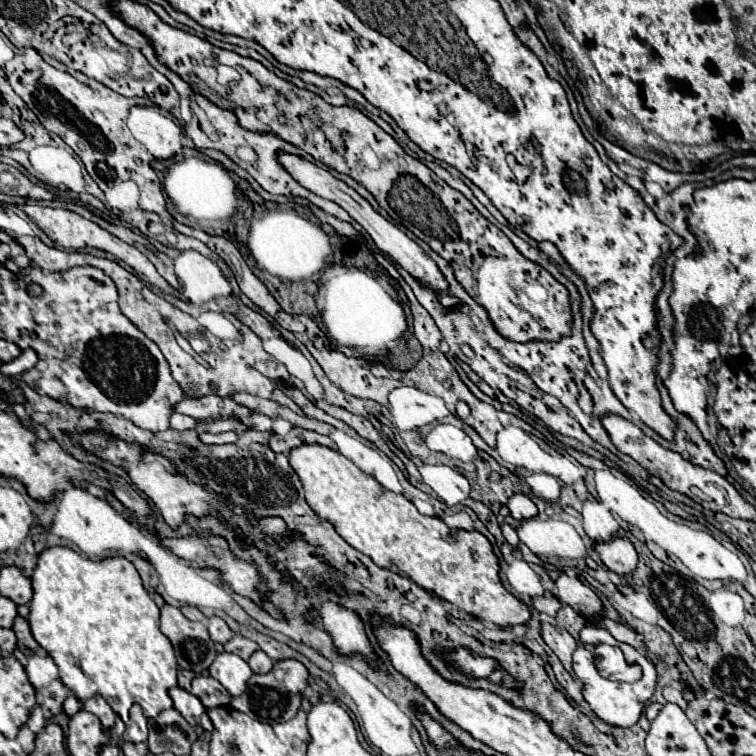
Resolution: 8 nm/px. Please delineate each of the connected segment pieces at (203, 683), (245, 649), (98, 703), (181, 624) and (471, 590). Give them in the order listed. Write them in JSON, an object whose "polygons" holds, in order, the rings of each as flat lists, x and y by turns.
{"polygons":[[[197,676,197,678,193,678,191,684,193,684,191,694,195,694,205,708,229,706,231,704,231,696,211,676]],[[235,634,235,636,225,644,225,652,233,652,233,654,241,656,243,660,249,660,249,656,251,656,255,650,259,650,259,646,257,646,253,640,249,640,249,638,245,638,245,636,239,636,239,634]],[[93,696,93,700,85,700,85,702,83,702,83,708,85,708,87,712,95,714,105,728,111,728,111,726,115,724,115,718,117,718,117,716,115,716,115,712,109,708,109,704,105,702,103,696]],[[165,604,161,608,161,632,171,640,181,668,197,674,207,672,215,658,215,648,201,622,191,622,179,608]],[[303,444,299,448,293,448,289,454,291,468,299,474,305,490,307,504,325,520,329,520,335,530,345,538,353,548,367,554,377,566,389,568,389,560,403,572,407,578,411,578,417,586,431,590,439,598,451,602,459,610,483,620,493,622,501,628,527,624,531,620,529,608,515,598,511,592,507,592,499,578,499,564,497,556,493,554,493,548,489,540,479,532,467,532,467,530,455,530,449,528,441,518,437,516,425,516,421,514,413,502,409,502,403,494,395,494,389,490,383,490,383,486,369,474,365,474,359,466,355,466,351,460,341,456,337,450,331,450,321,444]]]}

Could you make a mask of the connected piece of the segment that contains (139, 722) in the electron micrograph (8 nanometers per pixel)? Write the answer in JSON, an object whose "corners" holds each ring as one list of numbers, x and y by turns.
{"corners":[[134,704,129,710,129,716,124,740,145,742,148,737,148,719,143,715,142,708,138,704]]}

